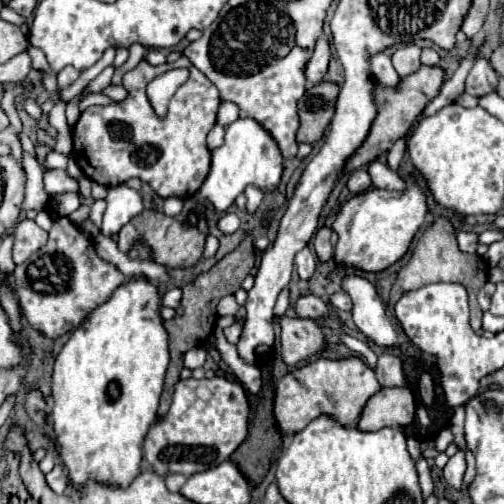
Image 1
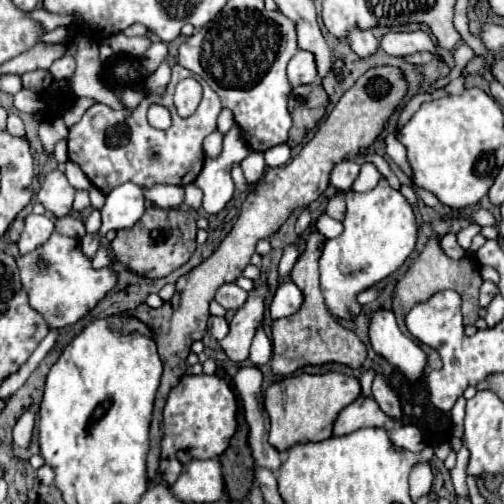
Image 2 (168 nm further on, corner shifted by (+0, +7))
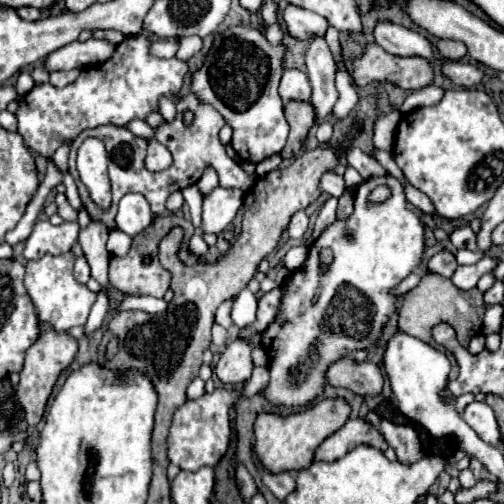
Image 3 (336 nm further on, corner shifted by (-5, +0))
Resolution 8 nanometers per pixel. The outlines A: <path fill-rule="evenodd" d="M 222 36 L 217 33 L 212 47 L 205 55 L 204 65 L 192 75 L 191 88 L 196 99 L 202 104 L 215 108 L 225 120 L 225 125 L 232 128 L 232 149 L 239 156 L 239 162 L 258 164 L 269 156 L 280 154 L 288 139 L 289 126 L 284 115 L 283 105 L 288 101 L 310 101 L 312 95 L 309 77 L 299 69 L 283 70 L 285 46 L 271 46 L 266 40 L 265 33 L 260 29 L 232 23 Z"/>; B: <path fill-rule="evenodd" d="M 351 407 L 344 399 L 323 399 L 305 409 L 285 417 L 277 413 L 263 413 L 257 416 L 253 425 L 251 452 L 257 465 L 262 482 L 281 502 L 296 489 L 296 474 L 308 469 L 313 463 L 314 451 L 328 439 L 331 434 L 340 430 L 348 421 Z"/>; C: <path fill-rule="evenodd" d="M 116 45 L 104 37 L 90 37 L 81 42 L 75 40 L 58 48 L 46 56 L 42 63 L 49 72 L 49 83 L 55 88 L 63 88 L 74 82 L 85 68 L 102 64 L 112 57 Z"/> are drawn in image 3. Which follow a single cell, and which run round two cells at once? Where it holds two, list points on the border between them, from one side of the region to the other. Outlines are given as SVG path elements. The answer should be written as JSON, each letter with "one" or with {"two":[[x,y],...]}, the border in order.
{"A":{"two":[[283,70],[279,79],[277,94],[284,103]]},"B":{"two":[[260,468],[272,473],[290,471],[295,474]]},"C":{"two":[[80,70],[78,68],[56,69],[49,72]]}}

